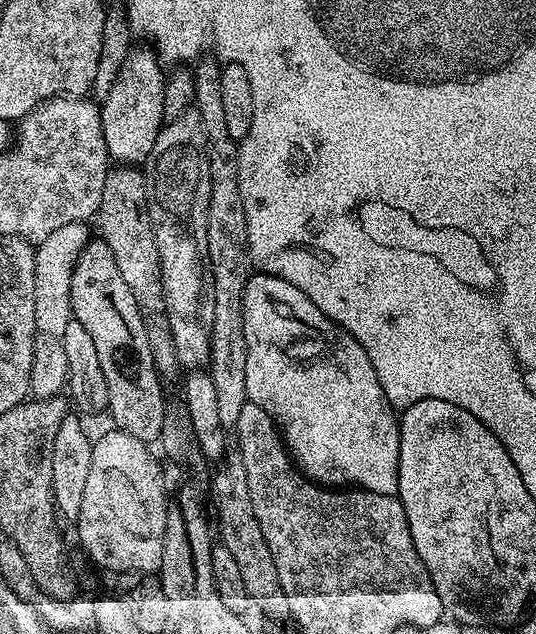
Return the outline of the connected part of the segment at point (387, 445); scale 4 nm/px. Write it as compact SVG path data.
M255 272L248 277L245 284L245 392L247 401L265 408L269 416L275 419L276 427L293 459L296 467L306 477L316 484L322 484L327 488L355 488L371 490L375 494L393 494L399 492L399 418L394 406L389 404L385 396L385 388L381 388L381 380L377 380L377 372L373 372L373 364L357 344L357 340L348 330L343 330L317 304L309 298L301 288L289 284L284 278L278 278L272 274Z

